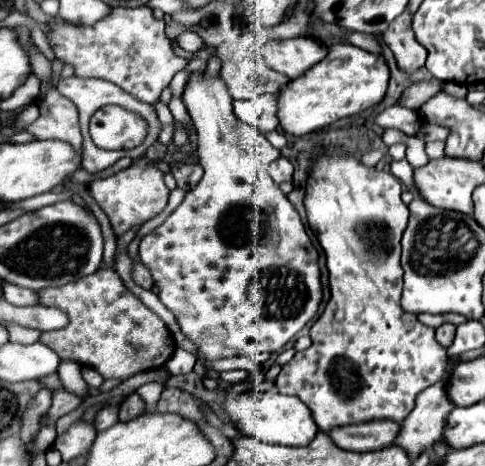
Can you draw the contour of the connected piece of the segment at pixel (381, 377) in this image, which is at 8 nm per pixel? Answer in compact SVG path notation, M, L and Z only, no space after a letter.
M328 146L318 150L312 156L308 174L306 174L306 194L304 194L304 208L306 208L306 216L308 216L308 224L312 228L312 232L316 234L320 246L324 248L326 254L326 266L328 266L328 282L330 282L330 300L324 308L324 312L320 314L320 318L314 322L314 326L310 328L310 338L312 338L312 346L306 348L304 352L296 352L294 358L282 366L278 378L276 378L276 388L282 394L290 394L290 396L298 396L310 410L314 416L314 422L318 424L318 428L322 424L326 426L344 426L344 424L360 424L360 422L370 422L370 420L378 420L378 418L390 418L396 422L402 422L412 410L414 410L414 400L418 396L418 392L422 392L424 388L428 388L430 384L436 384L442 374L444 368L448 364L448 356L446 350L436 342L434 338L434 328L422 324L416 314L406 314L400 306L400 296L402 296L402 276L404 270L400 266L400 240L402 240L402 232L406 230L408 224L408 206L402 202L400 198L400 182L398 178L394 178L390 172L386 170L374 170L368 168L364 164L360 164L360 160L346 150L344 146Z

